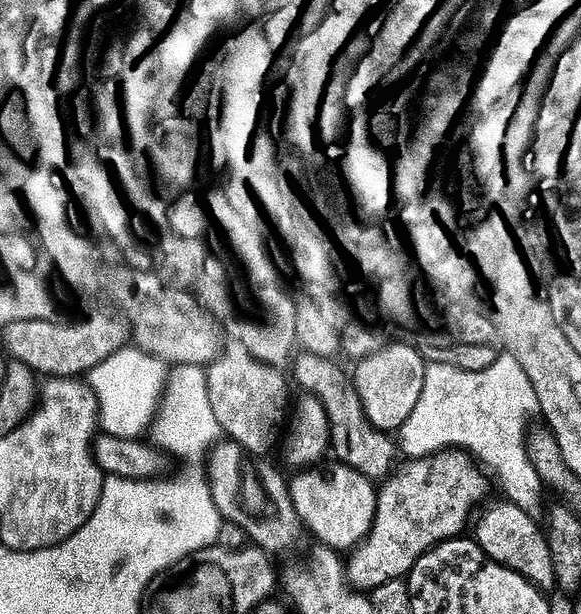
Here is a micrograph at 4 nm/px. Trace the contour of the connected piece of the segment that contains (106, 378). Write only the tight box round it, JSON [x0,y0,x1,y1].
[87,348,167,439]

